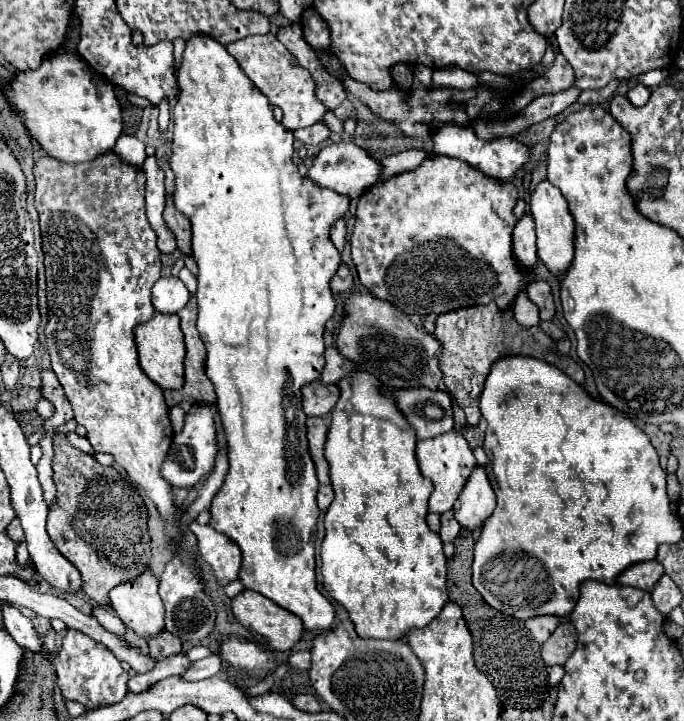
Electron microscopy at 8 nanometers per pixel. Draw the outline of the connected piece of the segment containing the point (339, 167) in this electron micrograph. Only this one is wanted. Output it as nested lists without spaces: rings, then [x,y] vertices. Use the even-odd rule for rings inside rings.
[[[338,142],[338,144],[326,144],[318,156],[314,158],[312,168],[308,170],[308,178],[316,182],[318,186],[332,188],[340,194],[348,194],[352,198],[358,198],[370,184],[376,182],[380,174],[380,162],[370,158],[362,148],[358,148],[352,142]]]

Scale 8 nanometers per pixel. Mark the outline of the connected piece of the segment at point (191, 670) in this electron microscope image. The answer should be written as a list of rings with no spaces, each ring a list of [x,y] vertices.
[[[210,654],[208,658],[202,658],[202,660],[198,660],[198,662],[192,662],[182,674],[180,674],[180,678],[182,680],[204,680],[204,678],[210,678],[210,676],[214,676],[214,674],[218,674],[218,670],[220,670],[220,660],[218,660],[218,656],[216,654]]]

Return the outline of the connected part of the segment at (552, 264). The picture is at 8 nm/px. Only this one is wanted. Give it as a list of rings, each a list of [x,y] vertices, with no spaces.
[[[548,180],[538,184],[530,198],[530,212],[536,220],[536,248],[538,248],[538,260],[552,272],[554,278],[564,276],[574,260],[574,218],[568,210],[568,204],[560,190],[552,186]]]

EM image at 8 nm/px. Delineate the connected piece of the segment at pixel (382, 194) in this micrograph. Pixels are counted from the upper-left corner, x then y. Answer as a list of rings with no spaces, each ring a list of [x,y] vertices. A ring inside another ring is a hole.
[[[428,156],[422,160],[422,164],[416,170],[404,172],[400,176],[394,176],[392,180],[370,186],[370,190],[366,190],[358,200],[356,224],[354,224],[354,232],[352,232],[352,240],[350,240],[352,242],[352,258],[354,258],[362,286],[366,286],[370,290],[370,294],[374,294],[376,298],[390,302],[404,314],[418,314],[418,316],[426,316],[430,312],[442,314],[448,310],[476,306],[476,304],[488,304],[488,302],[496,302],[500,310],[512,308],[518,294],[524,292],[536,280],[534,270],[520,268],[516,262],[516,256],[512,252],[512,230],[518,222],[514,216],[516,202],[518,202],[518,190],[512,182],[500,182],[496,178],[490,178],[490,176],[482,174],[478,168],[470,166],[468,162],[458,160],[458,158],[448,158],[448,156]]]

